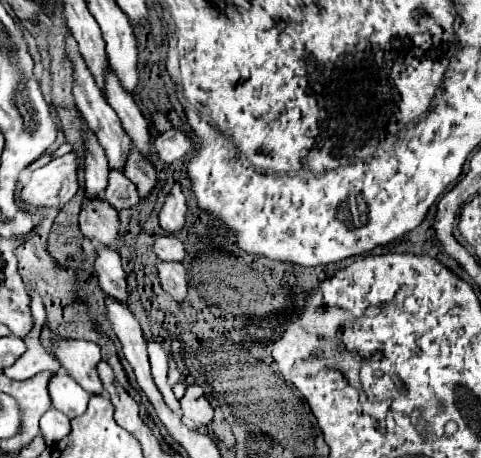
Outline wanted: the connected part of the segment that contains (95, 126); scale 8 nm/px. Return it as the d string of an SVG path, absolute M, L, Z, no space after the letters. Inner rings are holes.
M68 34L66 52L68 52L70 60L74 62L74 96L76 96L76 106L78 106L78 110L82 112L86 124L90 124L90 130L96 134L98 142L102 144L102 148L104 148L104 152L106 152L106 158L108 158L108 162L110 162L110 170L124 172L124 166L126 166L126 152L130 152L132 142L130 142L130 138L126 136L126 132L124 132L124 128L122 128L122 124L120 124L116 112L114 112L114 110L110 108L110 104L102 98L102 94L100 94L100 90L98 90L98 86L96 86L96 82L94 82L90 70L86 68L84 60L82 60L82 56L80 56L80 52L78 52L78 44L76 44L76 40L74 40L72 34Z

